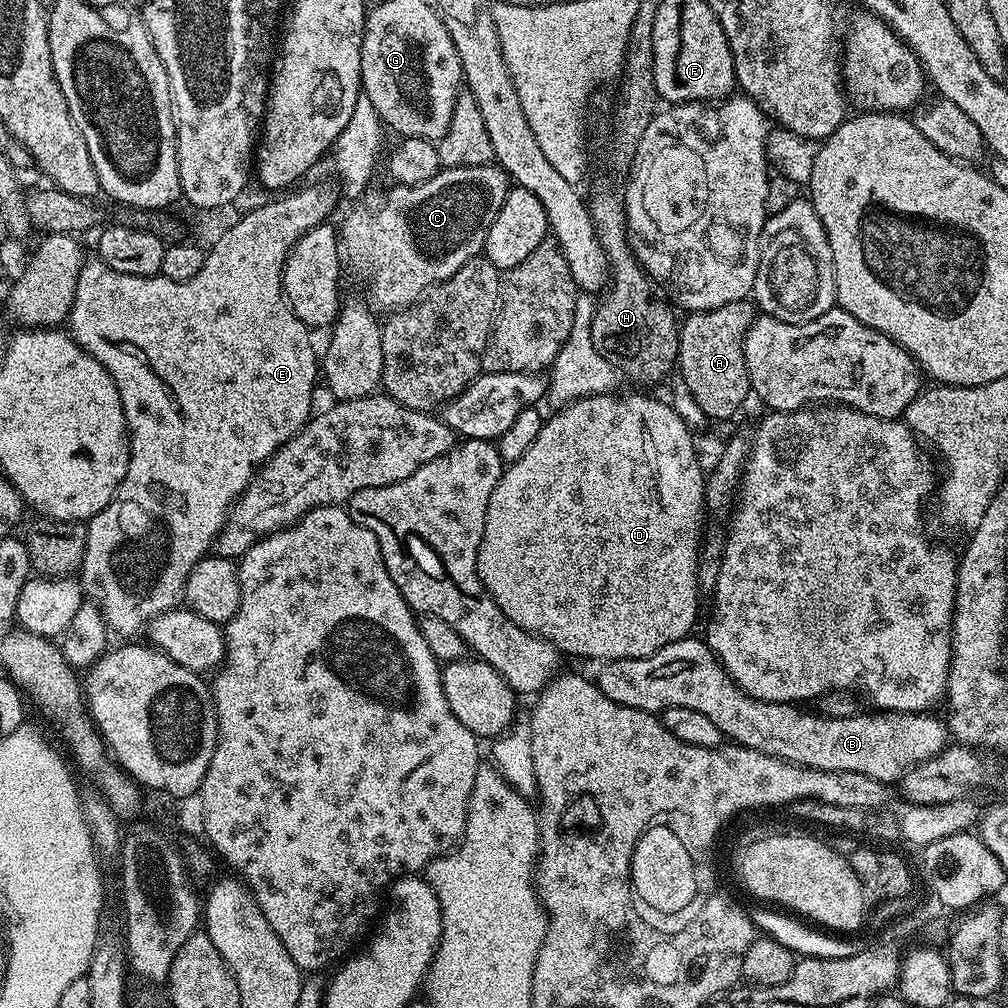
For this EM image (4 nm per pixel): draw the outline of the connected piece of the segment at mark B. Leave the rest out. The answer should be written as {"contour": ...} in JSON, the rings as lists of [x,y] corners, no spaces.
{"contour":[[[685,638],[683,640],[676,640],[673,644],[667,644],[662,650],[658,650],[653,656],[646,658],[634,658],[633,660],[610,660],[603,665],[604,668],[597,676],[594,676],[594,682],[602,690],[602,694],[606,694],[606,698],[610,698],[610,702],[618,702],[622,706],[630,706],[634,710],[642,710],[643,712],[651,712],[653,714],[663,714],[670,706],[686,706],[690,710],[698,710],[698,714],[706,714],[706,718],[710,718],[710,722],[714,722],[714,726],[718,726],[718,730],[722,733],[731,743],[741,744],[750,750],[758,750],[762,754],[770,754],[776,756],[780,760],[785,760],[791,764],[801,764],[803,768],[813,768],[814,770],[854,770],[854,774],[866,774],[875,780],[881,780],[883,784],[891,785],[893,782],[899,781],[905,774],[907,774],[915,764],[926,762],[930,758],[934,758],[944,748],[949,747],[950,733],[946,727],[945,721],[936,717],[936,714],[929,714],[927,712],[884,712],[883,714],[876,714],[880,716],[863,716],[857,714],[852,717],[834,718],[823,717],[815,714],[813,711],[803,712],[803,707],[797,706],[795,703],[791,704],[775,704],[769,700],[756,700],[750,694],[742,691],[734,681],[726,674],[726,670],[720,665],[719,660],[713,652],[708,649],[707,643],[703,639],[692,640],[693,638]]]}

